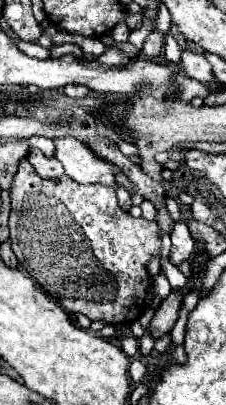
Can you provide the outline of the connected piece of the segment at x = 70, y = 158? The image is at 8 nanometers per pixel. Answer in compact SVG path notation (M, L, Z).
M65 136L53 138L53 142L55 142L55 158L61 160L61 164L65 166L65 174L71 176L73 180L83 184L103 182L109 186L115 186L115 182L119 182L131 192L131 184L123 176L123 172L111 162L95 158L95 154L77 138Z

